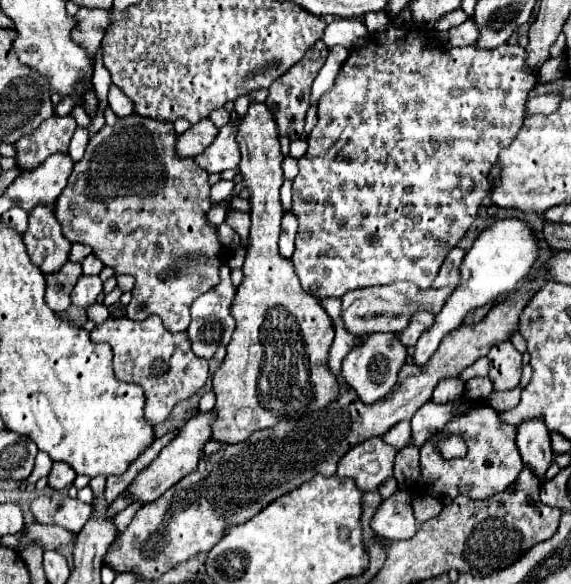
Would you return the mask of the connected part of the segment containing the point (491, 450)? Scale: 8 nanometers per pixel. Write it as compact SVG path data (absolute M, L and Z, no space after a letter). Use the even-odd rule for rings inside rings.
M482 400L472 402L462 414L456 414L440 430L440 436L462 436L468 446L468 452L464 458L446 460L436 448L438 440L434 438L428 440L420 448L420 476L412 484L414 488L408 490L412 496L428 494L432 498L444 498L444 496L456 498L458 494L468 494L478 500L492 498L504 488L508 488L508 484L516 480L522 468L522 458L514 444L516 430L510 424L504 424L500 418L500 412Z

